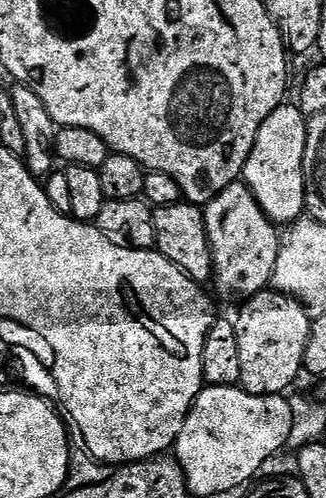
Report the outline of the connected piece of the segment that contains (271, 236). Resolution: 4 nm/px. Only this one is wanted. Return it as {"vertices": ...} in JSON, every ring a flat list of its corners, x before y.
{"vertices":[[239,180,232,183,224,192,220,192,211,202,205,203,206,231,210,241,210,251,214,261,213,285,218,285,218,290,226,298,245,300,259,294,271,285,270,277,276,268,276,256,280,241,280,230,270,217,260,208,256,196,246,187,245,181]]}

